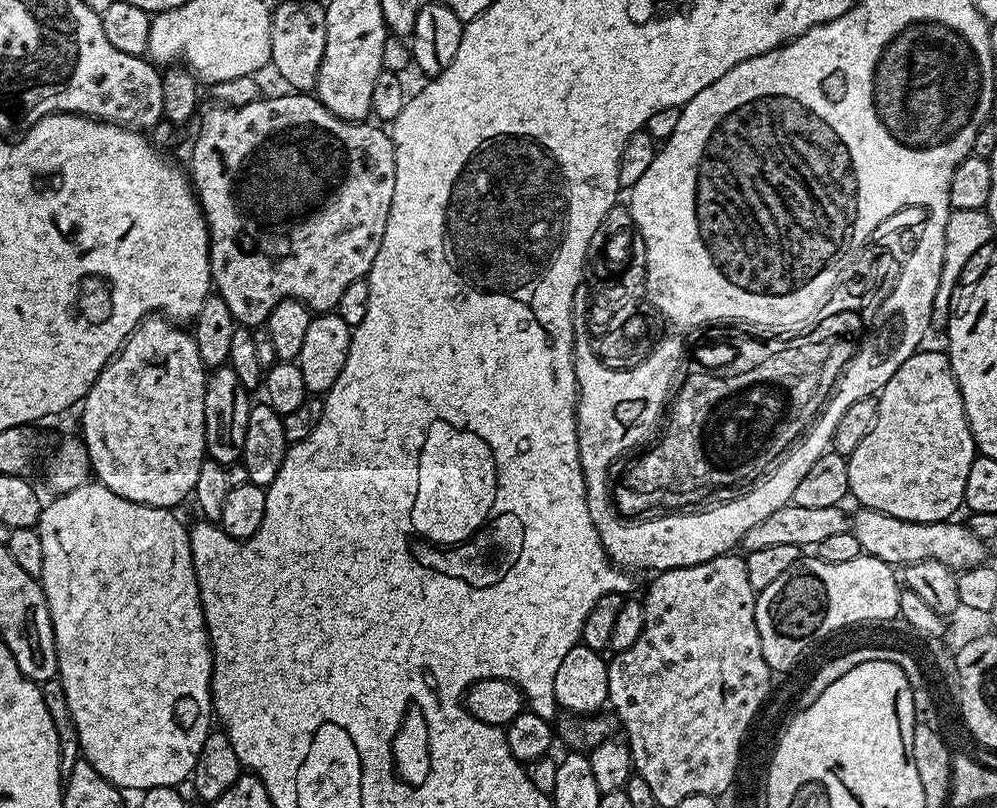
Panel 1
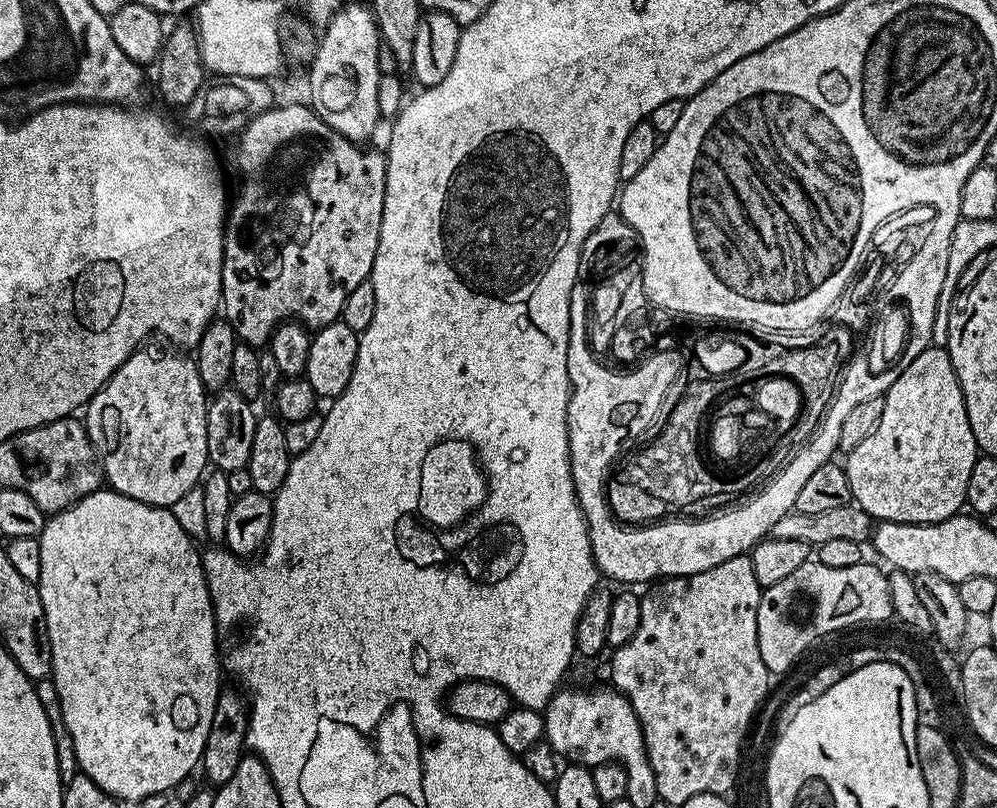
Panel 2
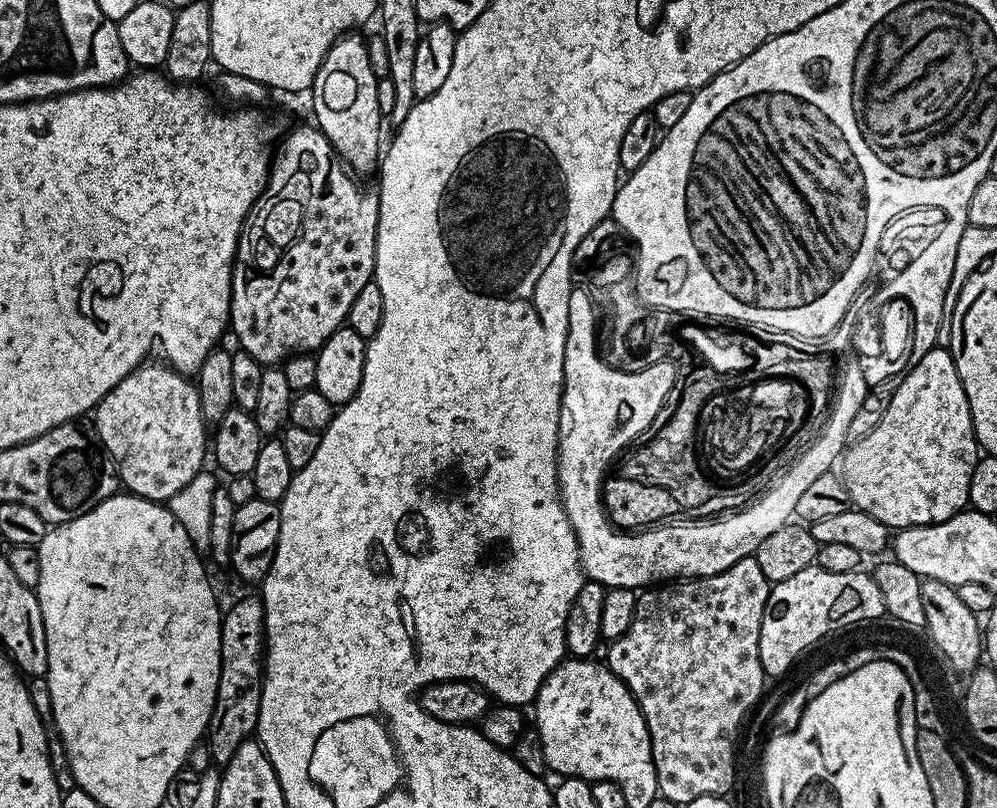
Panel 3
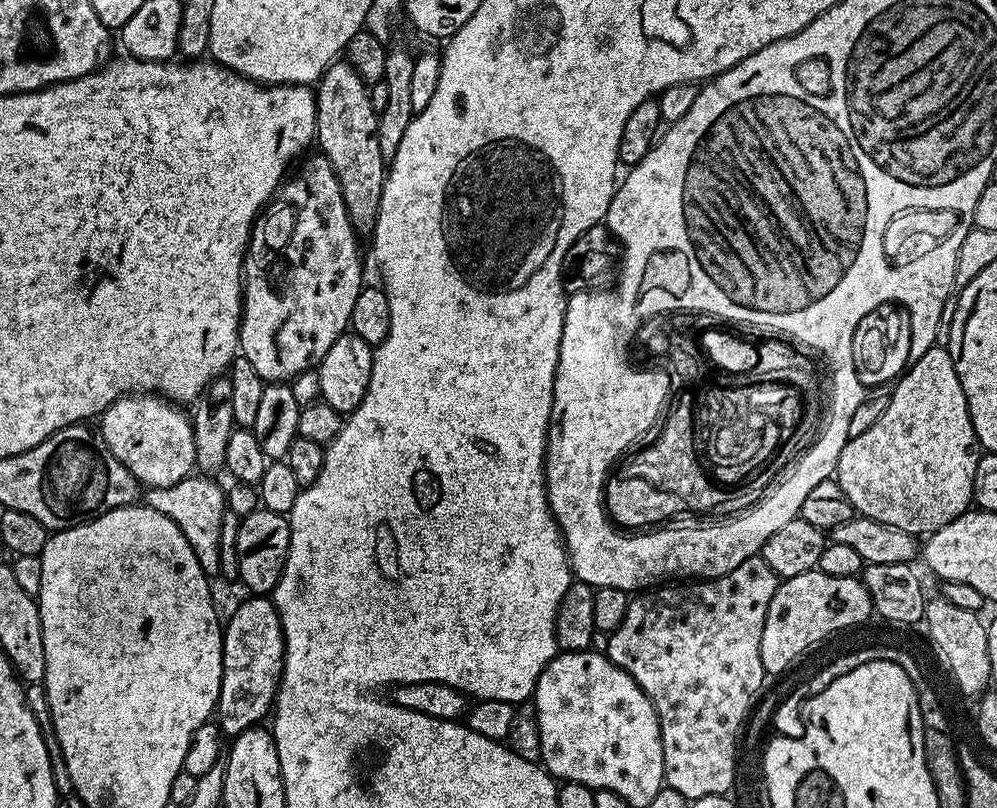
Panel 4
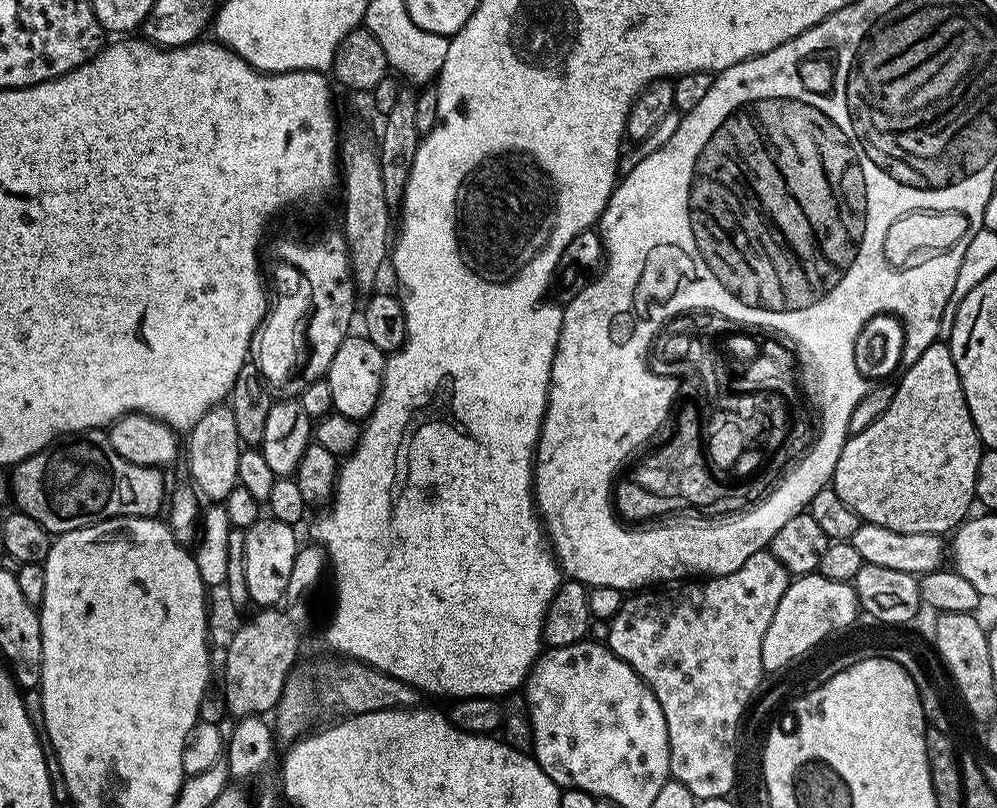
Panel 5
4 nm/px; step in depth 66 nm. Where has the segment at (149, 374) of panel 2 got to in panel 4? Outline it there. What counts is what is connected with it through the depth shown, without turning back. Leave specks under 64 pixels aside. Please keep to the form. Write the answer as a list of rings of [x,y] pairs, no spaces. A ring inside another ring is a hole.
[[[129,394],[121,400],[115,400],[105,412],[100,413],[98,431],[114,458],[118,458],[118,462],[122,462],[122,466],[126,466],[126,470],[130,470],[130,474],[134,474],[134,478],[149,489],[172,487],[193,475],[196,468],[194,430],[189,413],[181,405],[162,396]]]

